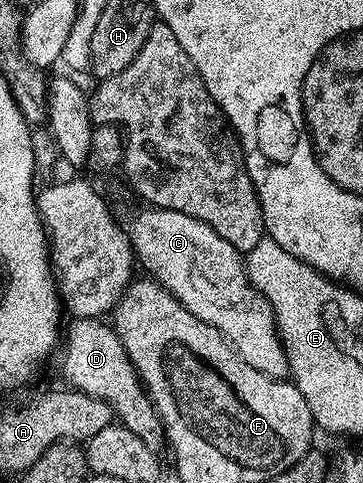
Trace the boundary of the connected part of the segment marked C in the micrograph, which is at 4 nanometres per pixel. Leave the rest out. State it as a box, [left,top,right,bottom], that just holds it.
[127,206,289,380]

